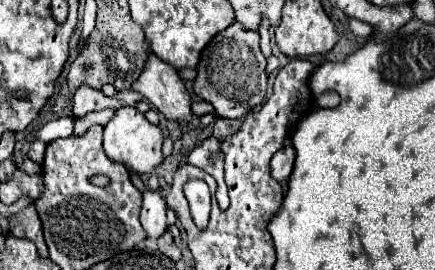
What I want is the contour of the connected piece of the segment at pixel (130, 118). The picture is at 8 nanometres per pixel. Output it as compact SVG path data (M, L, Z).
M130 106L116 110L112 120L104 126L104 150L108 158L128 166L136 174L150 174L164 162L162 142L164 142L162 130L158 126L152 126L142 112Z

